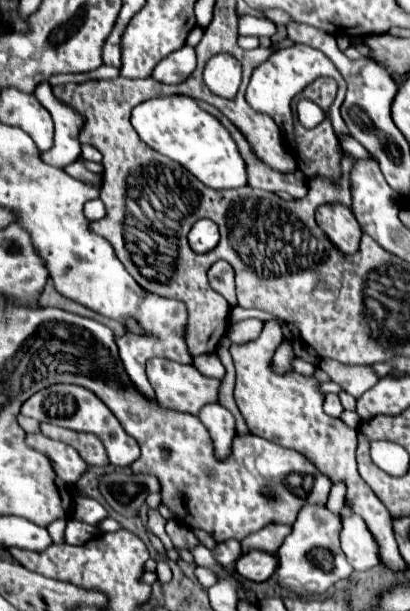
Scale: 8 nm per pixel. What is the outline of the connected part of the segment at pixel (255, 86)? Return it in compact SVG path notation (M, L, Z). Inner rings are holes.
M294 44L289 48L283 48L277 51L273 51L270 55L270 59L266 59L262 65L258 65L252 73L252 79L250 79L250 85L246 89L246 99L248 103L256 109L256 111L262 111L266 115L270 115L278 129L280 129L280 135L288 147L288 151L292 155L296 155L298 151L298 145L296 145L296 137L294 137L294 127L292 127L292 115L290 115L290 101L294 95L298 95L306 85L310 85L314 79L318 77L332 77L336 79L338 83L338 95L336 95L336 101L330 109L330 119L332 119L332 127L334 127L334 133L336 137L340 135L350 135L348 133L348 127L346 123L342 121L340 117L340 105L344 101L344 93L346 93L346 81L344 77L340 75L340 71L334 67L334 63L322 55L322 51L314 49L304 44Z

